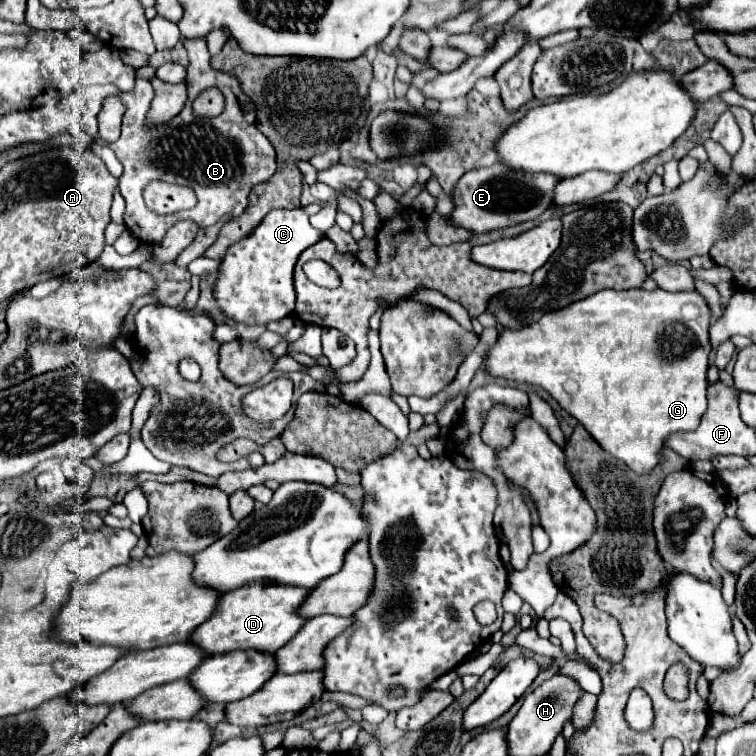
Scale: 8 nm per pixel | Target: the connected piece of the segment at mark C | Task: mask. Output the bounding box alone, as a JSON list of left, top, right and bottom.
[214,203,322,325]

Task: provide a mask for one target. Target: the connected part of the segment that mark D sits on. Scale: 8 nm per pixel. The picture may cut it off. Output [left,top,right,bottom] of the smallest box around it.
[188,583,308,655]

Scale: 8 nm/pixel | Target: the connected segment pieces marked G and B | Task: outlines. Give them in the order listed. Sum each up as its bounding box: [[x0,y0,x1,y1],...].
[[484,289,712,475],[112,39,276,243]]

